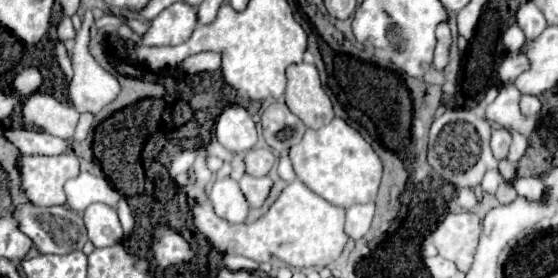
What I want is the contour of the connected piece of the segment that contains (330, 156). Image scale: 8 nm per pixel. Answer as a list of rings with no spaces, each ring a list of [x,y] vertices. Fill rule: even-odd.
[[[336,118],[336,122],[338,124],[330,124],[328,128],[322,126],[318,130],[306,130],[300,144],[290,148],[294,172],[312,192],[336,206],[350,208],[354,204],[372,202],[380,186],[382,162],[356,128],[352,128],[342,118]]]

